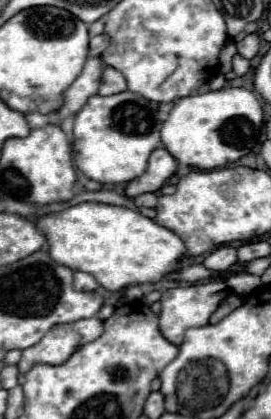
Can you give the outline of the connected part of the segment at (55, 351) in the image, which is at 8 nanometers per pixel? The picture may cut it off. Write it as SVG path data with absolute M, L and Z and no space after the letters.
M98 317L56 325L36 345L22 351L18 369L20 373L26 373L34 363L64 363L76 351L76 347L98 339L98 335L102 335L102 321Z

